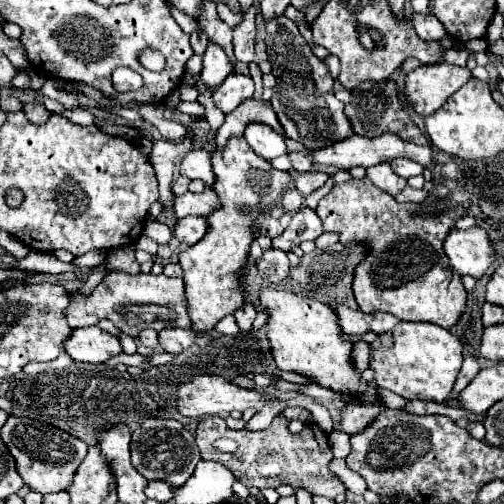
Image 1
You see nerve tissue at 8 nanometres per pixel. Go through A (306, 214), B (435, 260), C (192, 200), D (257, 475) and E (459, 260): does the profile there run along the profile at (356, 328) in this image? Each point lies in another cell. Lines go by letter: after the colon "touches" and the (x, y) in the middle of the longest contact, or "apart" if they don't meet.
A: apart
B: touches (364, 311)
C: apart
D: apart
E: apart

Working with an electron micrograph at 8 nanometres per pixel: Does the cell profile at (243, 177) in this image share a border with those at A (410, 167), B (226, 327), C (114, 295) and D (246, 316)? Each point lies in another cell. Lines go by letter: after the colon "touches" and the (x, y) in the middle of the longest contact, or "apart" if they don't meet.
A: apart
B: touches (221, 320)
C: touches (187, 303)
D: touches (238, 307)

